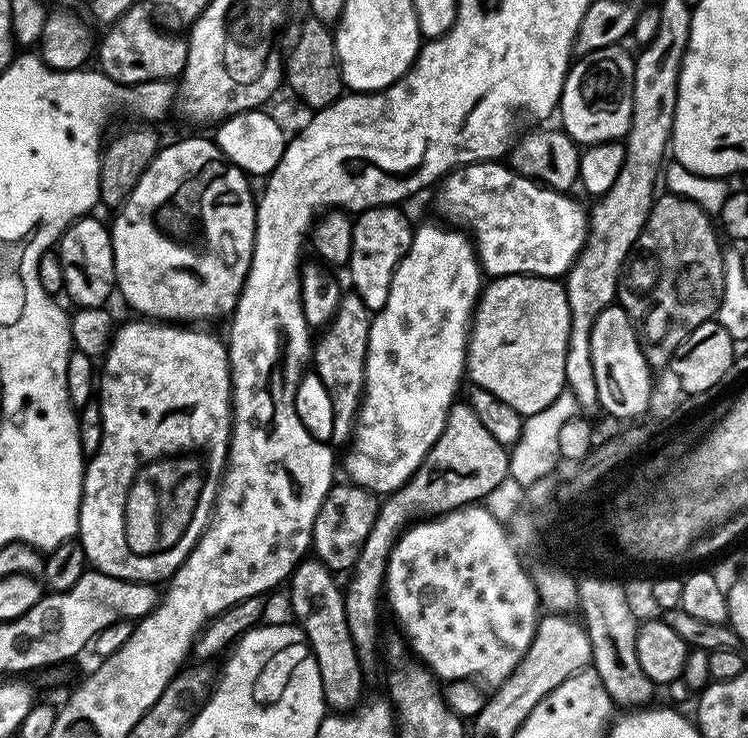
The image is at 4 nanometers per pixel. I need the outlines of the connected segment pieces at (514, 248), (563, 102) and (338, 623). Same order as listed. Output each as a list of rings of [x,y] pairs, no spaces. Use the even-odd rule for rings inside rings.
[[[504,162],[455,168],[439,181],[435,192],[437,210],[449,225],[471,233],[476,259],[481,269],[492,278],[563,277],[571,270],[588,236],[586,208],[575,204],[571,195],[545,187],[511,167],[508,169]]]
[[[624,46],[594,50],[569,67],[558,105],[558,124],[577,146],[610,144],[627,137],[632,121],[635,69],[633,53],[628,53]]]
[[[305,558],[293,570],[290,585],[292,584],[292,612],[296,616],[304,616],[302,627],[308,635],[308,645],[316,655],[318,670],[322,674],[325,705],[343,714],[361,703],[365,695],[366,677],[360,669],[360,656],[350,638],[350,626],[344,613],[344,594],[341,585],[336,585],[336,580],[334,573],[320,560]]]

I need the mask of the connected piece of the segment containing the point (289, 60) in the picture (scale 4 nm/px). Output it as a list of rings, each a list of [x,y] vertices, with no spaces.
[[[315,18],[308,21],[300,28],[300,33],[292,40],[288,52],[283,57],[284,80],[292,87],[292,92],[304,104],[309,104],[309,109],[319,110],[330,106],[335,100],[345,95],[346,85],[340,73],[340,63],[336,57],[336,38],[329,25]]]

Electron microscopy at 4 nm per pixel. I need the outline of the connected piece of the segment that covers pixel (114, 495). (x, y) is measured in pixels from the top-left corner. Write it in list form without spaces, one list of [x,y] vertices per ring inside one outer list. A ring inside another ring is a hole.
[[[132,318],[129,324],[124,324],[115,329],[112,334],[112,343],[108,345],[107,352],[102,357],[102,371],[98,376],[98,403],[100,405],[100,413],[102,414],[102,442],[100,449],[91,453],[90,459],[87,461],[84,469],[84,485],[82,486],[82,498],[80,499],[80,531],[78,533],[78,541],[84,548],[87,563],[91,565],[97,572],[104,572],[107,576],[113,576],[119,580],[135,580],[137,582],[164,582],[176,573],[181,571],[180,563],[187,561],[191,554],[192,547],[198,542],[198,538],[204,532],[209,520],[212,518],[212,507],[216,505],[216,495],[220,489],[220,480],[224,476],[224,469],[228,463],[228,443],[232,437],[232,375],[230,374],[230,366],[228,365],[228,350],[223,339],[220,340],[212,332],[203,332],[200,326],[177,326],[172,322],[157,322],[151,318]]]

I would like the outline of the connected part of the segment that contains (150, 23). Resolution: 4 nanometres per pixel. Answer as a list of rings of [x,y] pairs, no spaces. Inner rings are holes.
[[[134,2],[107,25],[104,37],[98,40],[99,71],[105,72],[117,86],[129,84],[145,84],[155,80],[171,80],[184,75],[186,58],[188,57],[188,41],[183,35],[175,36],[156,25],[152,17],[153,9],[140,2]],[[152,11],[152,12],[151,12]]]

